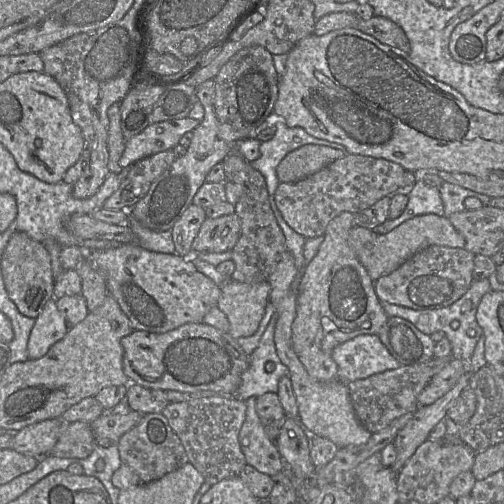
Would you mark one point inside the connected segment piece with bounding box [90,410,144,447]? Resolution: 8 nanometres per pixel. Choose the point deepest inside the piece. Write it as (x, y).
(108, 429)

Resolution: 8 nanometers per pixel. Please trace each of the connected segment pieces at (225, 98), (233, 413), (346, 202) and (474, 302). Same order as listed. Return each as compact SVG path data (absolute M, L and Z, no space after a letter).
M262 46L244 48L223 65L214 80L216 82L214 107L219 121L230 124L240 132L241 139L256 138L256 129L274 112L278 98L280 76L274 65L273 54Z
M200 396L169 403L162 415L181 440L189 462L210 482L210 487L240 475L247 464L239 443L239 433L246 418L244 400L232 396Z
M346 153L300 181L280 182L274 195L275 204L295 232L306 239L320 237L327 225L342 212L358 213L381 198L401 191L405 172L401 165L386 159Z
M487 279L473 280L469 289L461 298L450 306L439 309L414 310L388 302L381 302L381 304L389 317L396 316L403 318L418 327L424 334L431 335L434 332L444 332L445 338L451 344L451 357L462 362L469 362L476 344L483 335L482 328L476 320L477 307L482 297L491 290L491 285Z

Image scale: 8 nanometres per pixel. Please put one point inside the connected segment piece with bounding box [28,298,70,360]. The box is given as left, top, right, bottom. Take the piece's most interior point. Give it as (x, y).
(50, 326)

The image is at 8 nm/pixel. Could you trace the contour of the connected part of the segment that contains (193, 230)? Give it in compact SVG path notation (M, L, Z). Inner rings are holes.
M190 205L172 228L172 238L176 253L182 257L192 256L192 243L206 220L205 208Z

